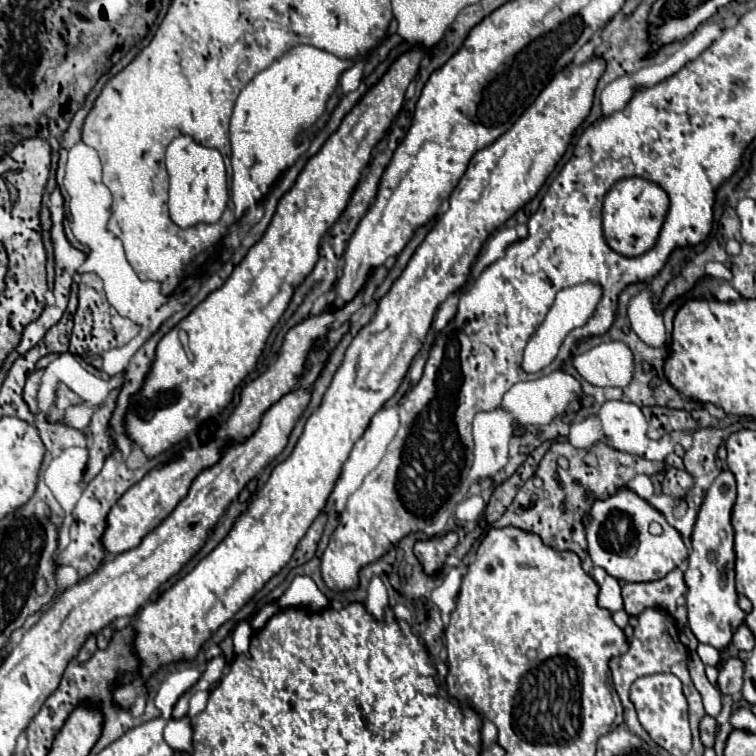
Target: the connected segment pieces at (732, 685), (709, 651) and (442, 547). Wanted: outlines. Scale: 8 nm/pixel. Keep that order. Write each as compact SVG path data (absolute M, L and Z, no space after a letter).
M738 657L728 659L722 665L722 671L718 675L718 689L720 689L720 693L730 695L734 699L740 697L740 691L742 691L742 675L744 675L744 661L738 659Z
M704 643L698 645L698 655L704 665L716 665L720 661L720 651L710 645L704 645Z
M454 531L446 533L444 537L434 537L428 541L418 541L414 545L414 555L418 557L426 575L436 575L446 563L448 553L456 547L458 535Z

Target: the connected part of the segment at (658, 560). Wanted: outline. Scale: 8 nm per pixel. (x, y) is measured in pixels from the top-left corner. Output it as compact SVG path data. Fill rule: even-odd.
M622 489L622 491L614 493L612 497L608 497L604 501L596 501L592 505L586 537L588 537L588 553L592 557L592 563L596 567L606 569L606 573L616 577L618 581L626 581L626 583L640 583L640 581L662 579L666 573L676 569L688 557L688 549L686 549L680 533L672 525L668 525L668 521L664 519L664 515L660 511L656 511L648 501L644 501L642 497L638 497L630 489ZM650 521L658 521L662 525L662 535L650 535L650 531L648 531ZM634 543L636 543L636 549L630 551L630 547Z

